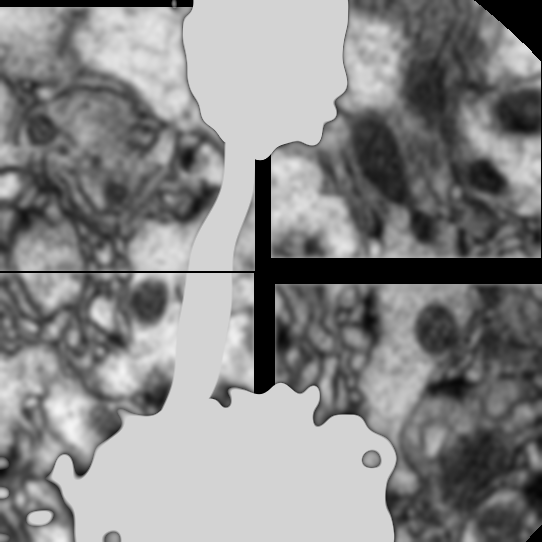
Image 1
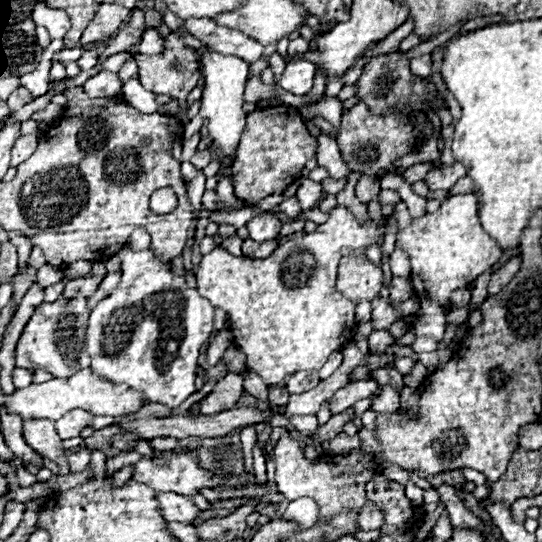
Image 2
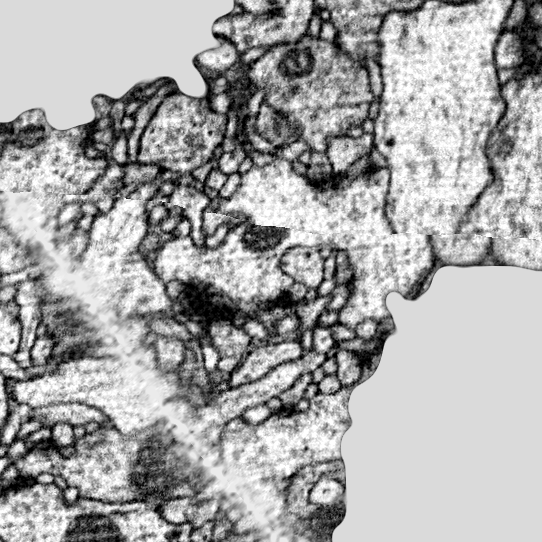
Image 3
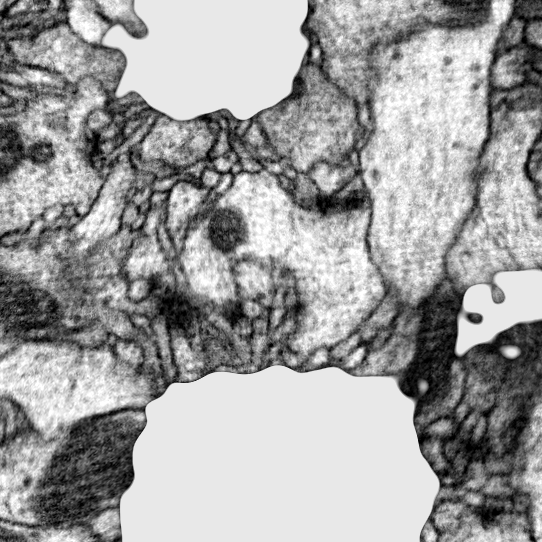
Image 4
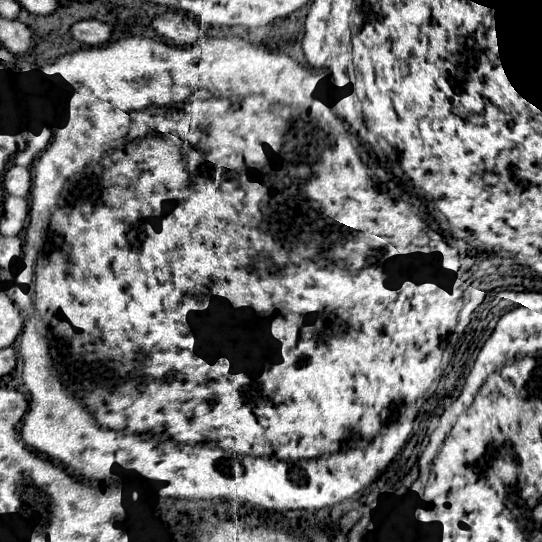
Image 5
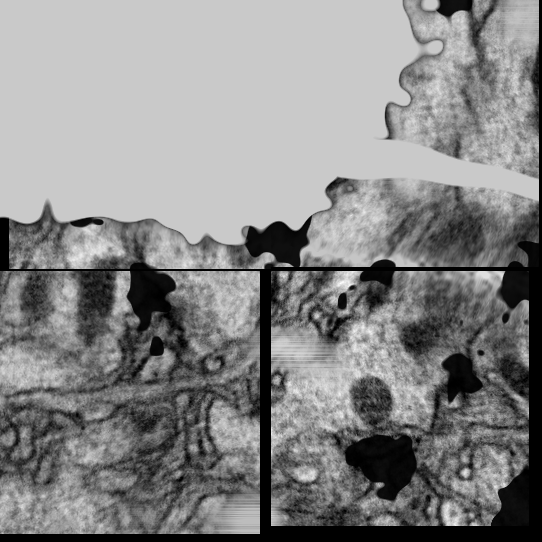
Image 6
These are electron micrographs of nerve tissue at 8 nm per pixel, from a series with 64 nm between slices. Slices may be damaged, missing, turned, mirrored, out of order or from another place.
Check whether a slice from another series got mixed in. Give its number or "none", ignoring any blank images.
5

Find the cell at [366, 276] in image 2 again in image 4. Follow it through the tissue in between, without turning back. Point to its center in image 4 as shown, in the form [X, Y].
[251, 281]

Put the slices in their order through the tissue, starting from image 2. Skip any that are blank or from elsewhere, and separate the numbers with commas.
2, 6, 1, 3, 4

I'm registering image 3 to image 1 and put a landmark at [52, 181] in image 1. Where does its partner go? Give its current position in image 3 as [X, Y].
[248, 80]

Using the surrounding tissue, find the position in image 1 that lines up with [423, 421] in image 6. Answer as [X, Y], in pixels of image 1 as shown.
[477, 302]

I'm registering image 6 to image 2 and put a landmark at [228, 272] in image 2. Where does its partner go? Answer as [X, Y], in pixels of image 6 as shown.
[176, 250]

